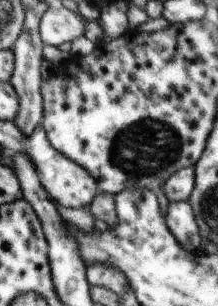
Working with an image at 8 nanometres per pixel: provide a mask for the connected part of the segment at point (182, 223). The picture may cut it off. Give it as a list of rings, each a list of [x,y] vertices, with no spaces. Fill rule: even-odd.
[[[187,201],[170,202],[166,223],[188,253],[200,252],[201,235],[191,205]]]

